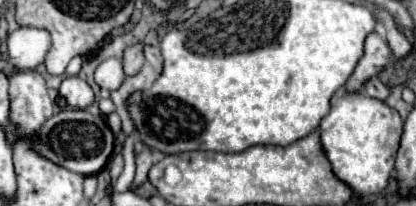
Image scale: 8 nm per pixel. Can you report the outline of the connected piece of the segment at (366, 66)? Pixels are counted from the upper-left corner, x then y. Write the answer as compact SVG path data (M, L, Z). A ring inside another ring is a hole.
M372 31L368 37L366 37L366 43L364 43L364 55L362 59L358 61L354 73L352 73L352 79L348 83L348 91L360 91L364 81L378 75L378 71L382 67L386 67L386 63L390 63L392 59L392 51L386 43L386 39L382 35L378 35L376 31Z

